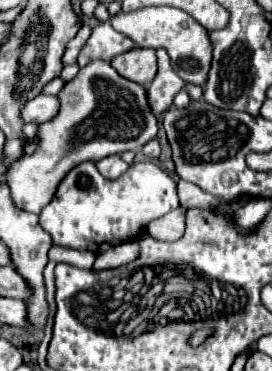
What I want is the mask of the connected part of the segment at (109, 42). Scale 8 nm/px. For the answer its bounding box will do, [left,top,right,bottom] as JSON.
[76,21,134,67]

